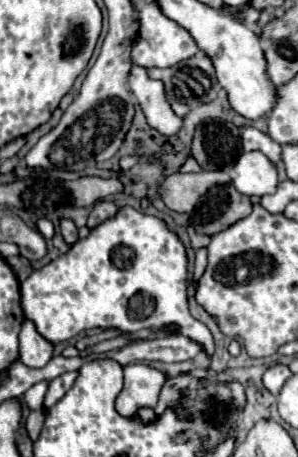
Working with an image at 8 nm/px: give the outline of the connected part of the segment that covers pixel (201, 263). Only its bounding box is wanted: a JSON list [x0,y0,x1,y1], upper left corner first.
[193,248,207,286]

